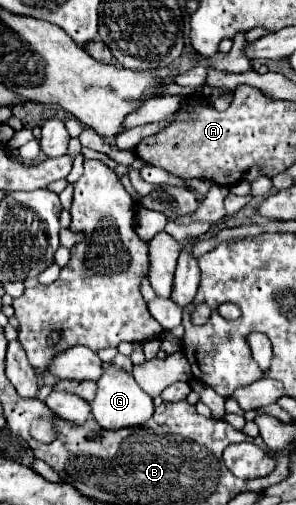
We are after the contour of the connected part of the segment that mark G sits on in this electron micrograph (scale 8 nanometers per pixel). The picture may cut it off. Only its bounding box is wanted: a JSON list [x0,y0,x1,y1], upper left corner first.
[91,367,155,429]

